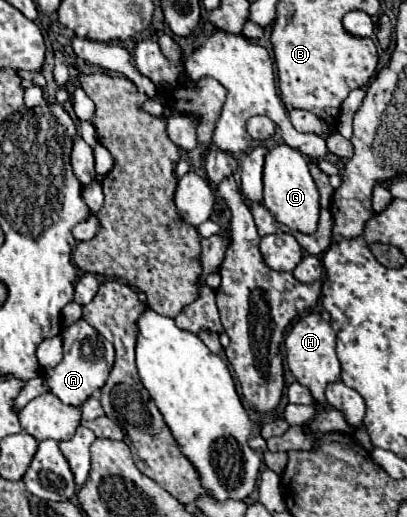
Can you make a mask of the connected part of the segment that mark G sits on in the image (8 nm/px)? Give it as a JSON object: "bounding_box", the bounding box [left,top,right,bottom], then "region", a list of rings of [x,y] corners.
{"bounding_box":[263,145,319,233],"region":[[[277,145],[267,151],[263,167],[263,205],[273,213],[273,217],[287,225],[289,229],[301,233],[315,233],[319,219],[319,193],[317,185],[309,173],[307,157],[289,145]]]}

